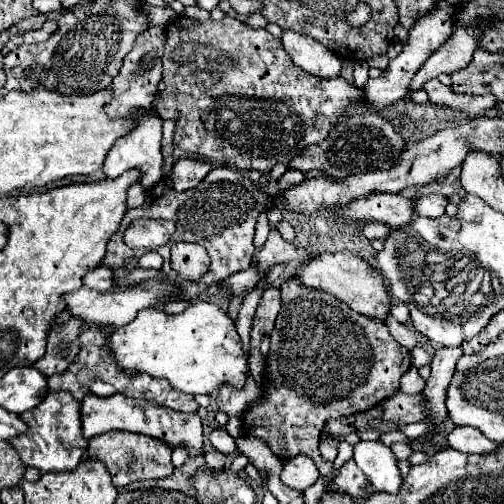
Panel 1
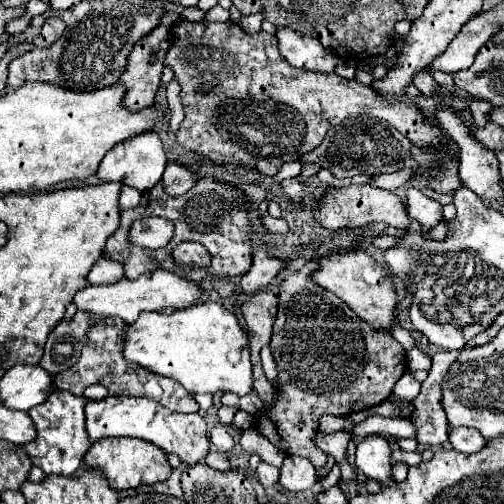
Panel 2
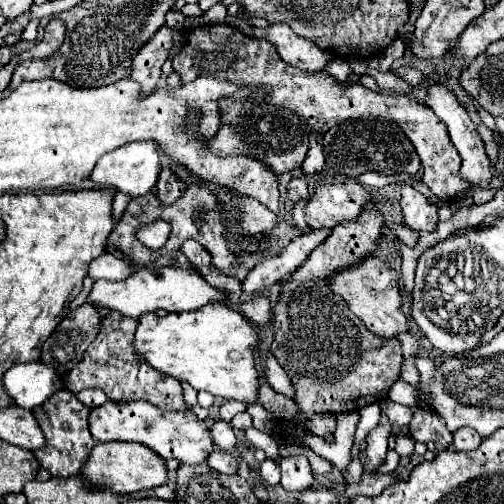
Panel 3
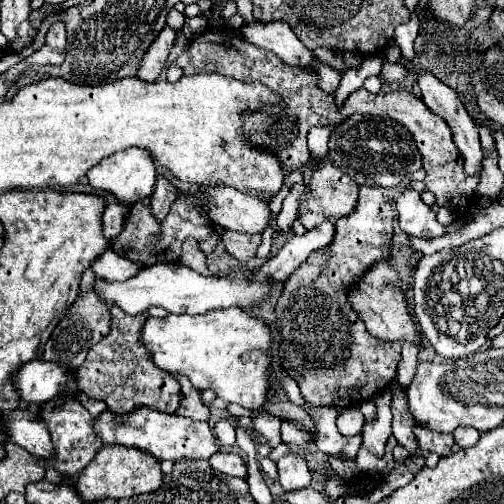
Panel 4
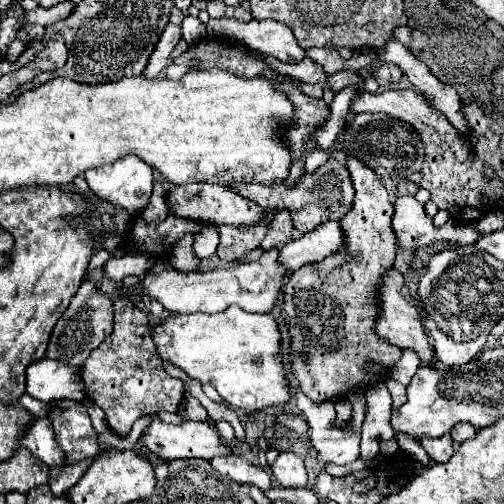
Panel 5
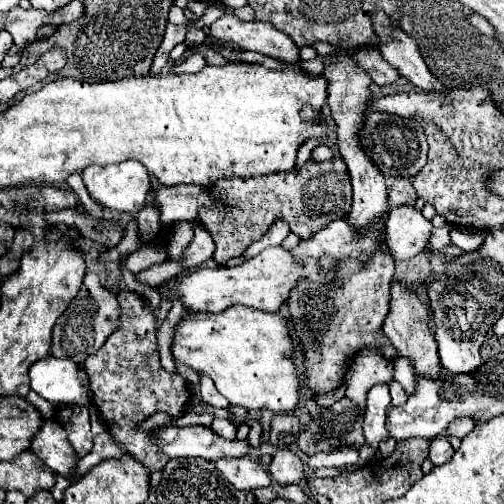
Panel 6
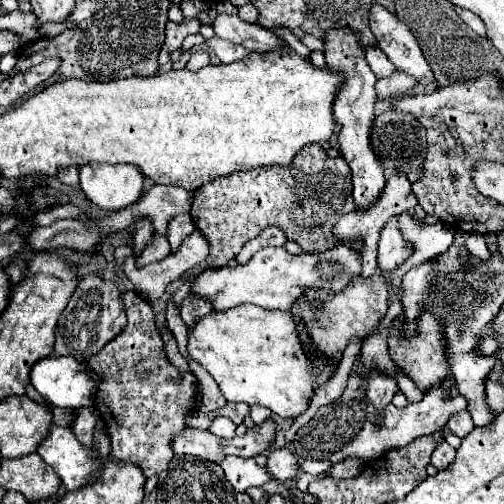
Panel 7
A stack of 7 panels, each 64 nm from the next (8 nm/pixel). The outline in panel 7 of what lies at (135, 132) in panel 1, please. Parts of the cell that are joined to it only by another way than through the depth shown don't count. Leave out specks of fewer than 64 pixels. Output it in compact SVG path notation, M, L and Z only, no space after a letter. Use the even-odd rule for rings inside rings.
M86 164L84 168L80 168L80 186L92 204L96 204L98 208L104 208L104 210L118 212L122 208L136 204L142 198L144 174L140 172L140 168L136 168L132 164L116 164L116 166L112 166L112 164Z

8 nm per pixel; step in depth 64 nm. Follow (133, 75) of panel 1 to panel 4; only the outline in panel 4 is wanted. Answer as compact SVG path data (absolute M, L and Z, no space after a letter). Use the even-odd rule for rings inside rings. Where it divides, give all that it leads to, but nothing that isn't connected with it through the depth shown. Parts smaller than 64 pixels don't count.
M166 26L156 36L156 40L148 48L148 52L144 54L144 58L142 58L140 66L138 66L136 78L144 80L144 82L156 82L160 72L162 72L162 68L164 68L164 62L166 62L170 50L174 46L174 40L176 40L176 32L170 26Z

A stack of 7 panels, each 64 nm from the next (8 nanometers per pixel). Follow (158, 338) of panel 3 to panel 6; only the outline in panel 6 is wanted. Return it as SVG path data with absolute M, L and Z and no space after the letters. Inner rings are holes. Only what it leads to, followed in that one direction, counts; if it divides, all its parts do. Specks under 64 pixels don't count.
M230 306L220 314L186 314L174 328L170 350L176 362L190 366L196 374L210 376L232 406L254 412L272 410L274 414L292 412L298 406L300 380L288 358L292 342L280 314L244 306Z

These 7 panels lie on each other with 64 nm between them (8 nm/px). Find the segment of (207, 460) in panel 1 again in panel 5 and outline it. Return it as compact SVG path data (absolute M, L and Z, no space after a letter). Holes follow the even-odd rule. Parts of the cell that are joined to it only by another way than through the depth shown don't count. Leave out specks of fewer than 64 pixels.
M216 456L210 460L210 464L214 466L214 470L218 470L220 474L230 476L232 480L240 482L240 484L256 484L260 488L270 488L270 474L264 472L262 468L254 466L252 462L248 462L242 456Z

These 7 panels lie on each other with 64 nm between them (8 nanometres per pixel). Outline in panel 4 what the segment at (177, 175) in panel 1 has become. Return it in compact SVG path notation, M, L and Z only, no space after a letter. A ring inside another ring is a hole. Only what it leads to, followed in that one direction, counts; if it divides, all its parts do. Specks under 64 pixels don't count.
M158 176L156 188L154 188L154 194L152 194L152 202L150 202L154 216L156 216L158 220L162 220L162 218L168 214L172 202L174 202L178 196L180 196L180 190L178 190L176 186L172 186L172 182L170 182L168 178Z

